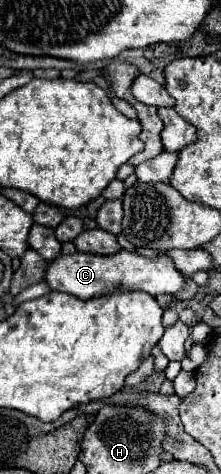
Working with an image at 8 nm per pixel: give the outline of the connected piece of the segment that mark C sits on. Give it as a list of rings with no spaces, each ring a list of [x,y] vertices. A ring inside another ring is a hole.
[[[120,250],[120,252],[108,254],[108,256],[86,254],[86,252],[58,256],[48,264],[46,274],[44,274],[44,282],[50,286],[50,290],[68,292],[82,300],[98,296],[98,294],[108,294],[118,286],[124,286],[130,290],[144,290],[152,296],[158,296],[158,294],[176,296],[184,290],[186,278],[188,276],[176,268],[174,260],[168,254],[158,254],[156,258],[146,258],[136,252],[128,252],[128,250]]]

